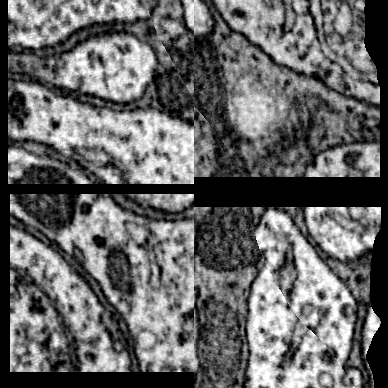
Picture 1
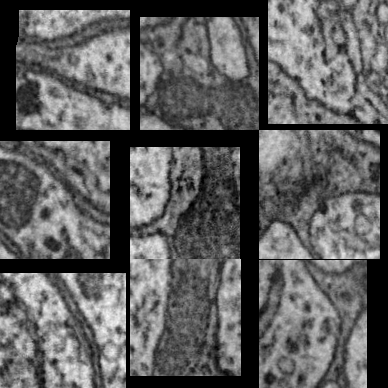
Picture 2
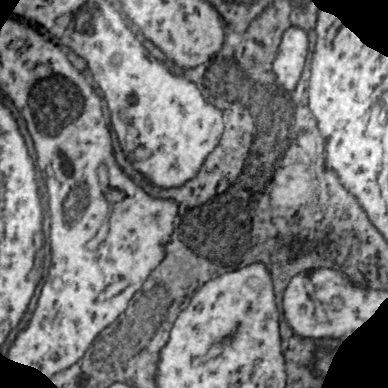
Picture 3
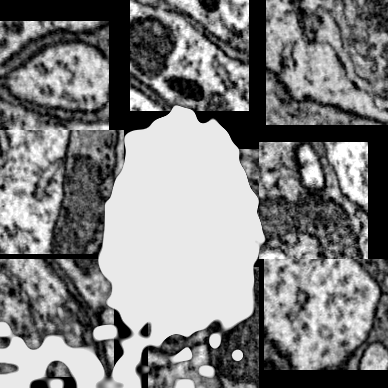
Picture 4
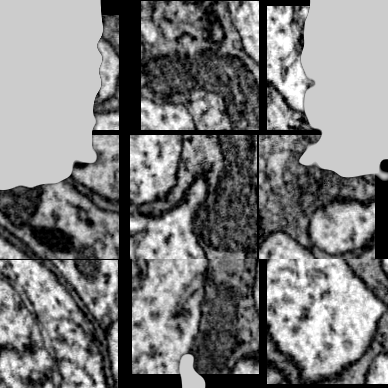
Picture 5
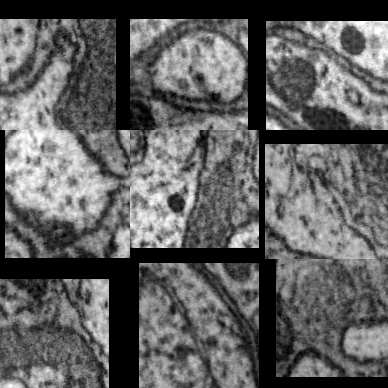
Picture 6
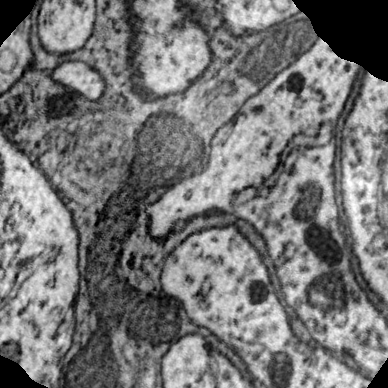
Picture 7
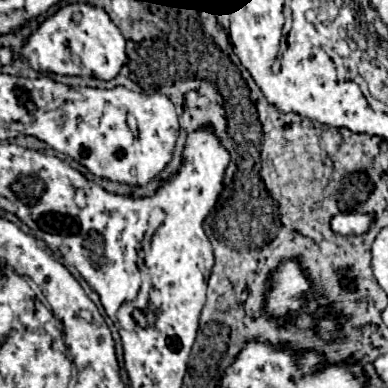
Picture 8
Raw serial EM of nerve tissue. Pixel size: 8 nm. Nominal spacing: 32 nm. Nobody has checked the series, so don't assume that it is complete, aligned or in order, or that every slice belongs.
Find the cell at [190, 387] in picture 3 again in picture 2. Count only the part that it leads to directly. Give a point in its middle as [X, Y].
[304, 334]

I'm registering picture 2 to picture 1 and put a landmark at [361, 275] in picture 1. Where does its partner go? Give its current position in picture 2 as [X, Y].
[347, 291]

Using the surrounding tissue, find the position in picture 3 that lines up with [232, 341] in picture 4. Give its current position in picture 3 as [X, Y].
[205, 213]

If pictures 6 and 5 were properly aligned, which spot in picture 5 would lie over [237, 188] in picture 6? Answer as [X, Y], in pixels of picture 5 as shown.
[240, 315]

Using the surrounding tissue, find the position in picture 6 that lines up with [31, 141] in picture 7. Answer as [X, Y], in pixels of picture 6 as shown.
[375, 262]

